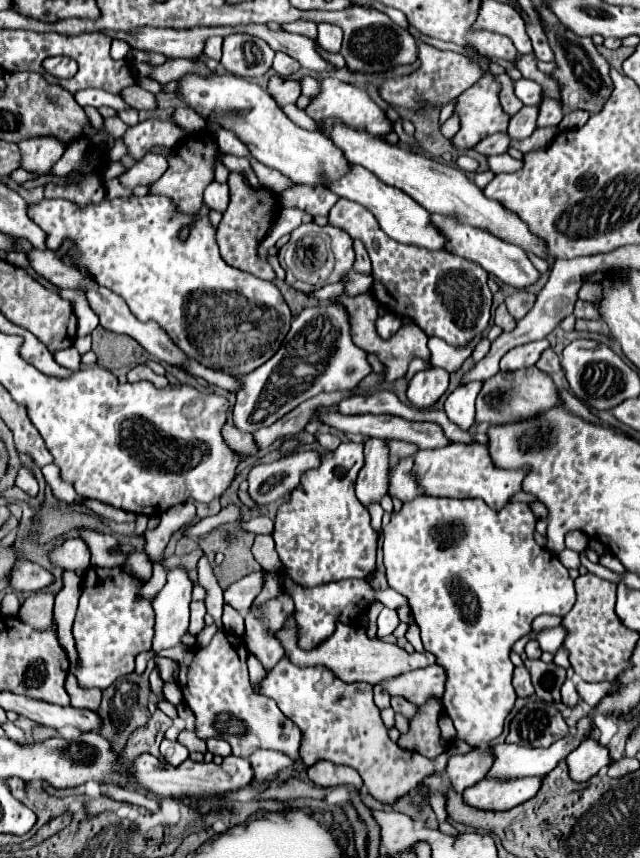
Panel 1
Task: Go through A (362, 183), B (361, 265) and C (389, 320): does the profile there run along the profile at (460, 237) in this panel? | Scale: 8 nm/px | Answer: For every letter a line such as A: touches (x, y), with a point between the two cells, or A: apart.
A: touches (441, 231)
B: apart
C: apart

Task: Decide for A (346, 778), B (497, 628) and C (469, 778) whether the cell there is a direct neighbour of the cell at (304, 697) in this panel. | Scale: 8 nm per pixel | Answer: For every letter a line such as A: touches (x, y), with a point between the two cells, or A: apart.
A: touches (343, 765)
B: touches (466, 742)
C: touches (455, 755)

